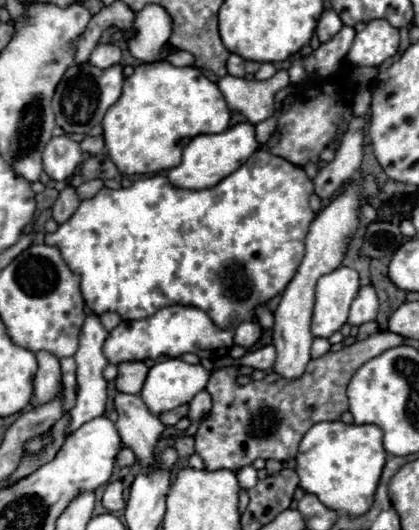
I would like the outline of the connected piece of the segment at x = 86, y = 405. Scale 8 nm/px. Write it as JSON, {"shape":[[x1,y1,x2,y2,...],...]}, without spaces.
{"shape":[[87,314,85,324,81,328,79,334,79,348,75,352,75,362,77,362,77,404,75,408,69,412,71,420,67,426,67,434,75,432,81,424,103,416,105,414,105,402,107,402,107,380,103,378,103,368,107,366,107,358,103,356,103,342,107,340,109,332,103,328,103,324,99,322,97,314]]}

